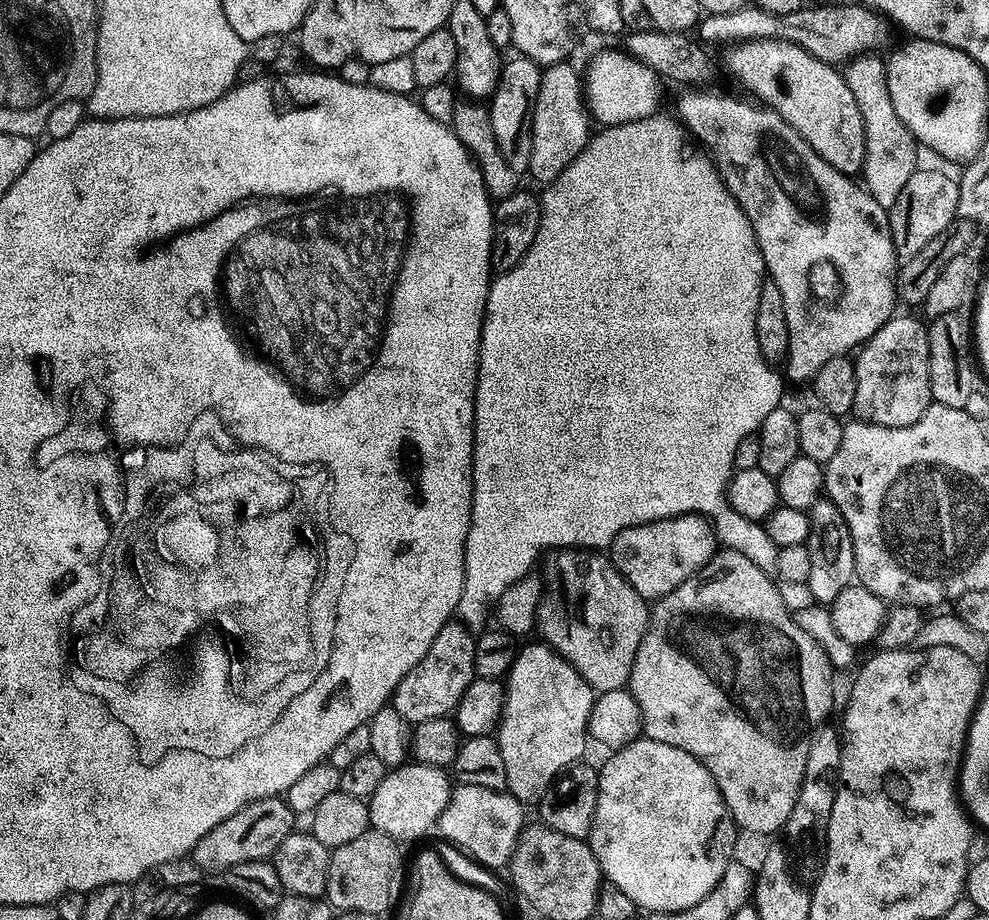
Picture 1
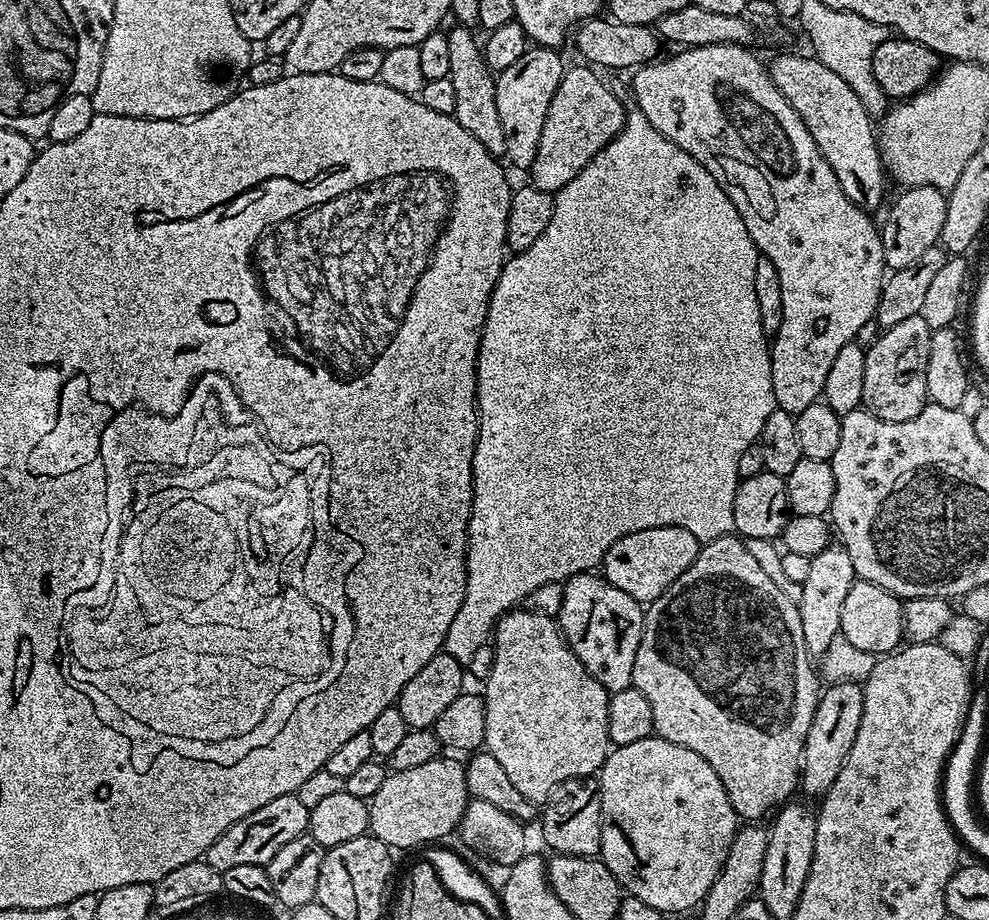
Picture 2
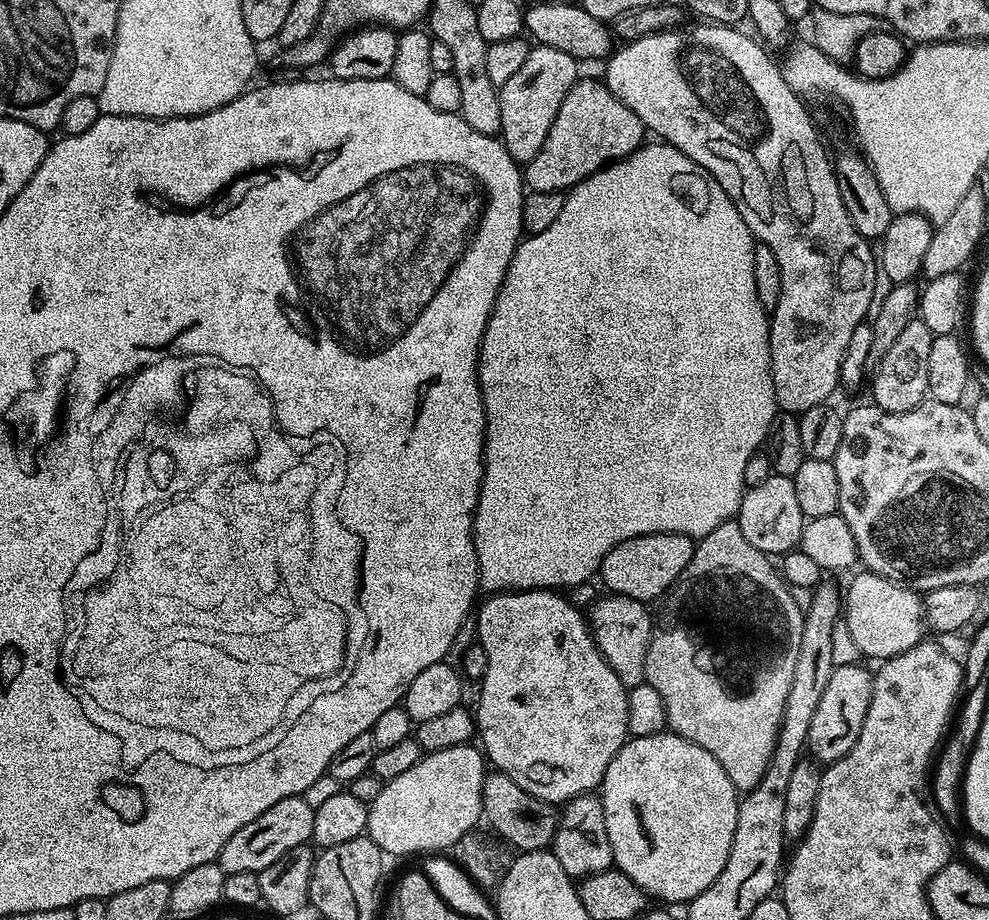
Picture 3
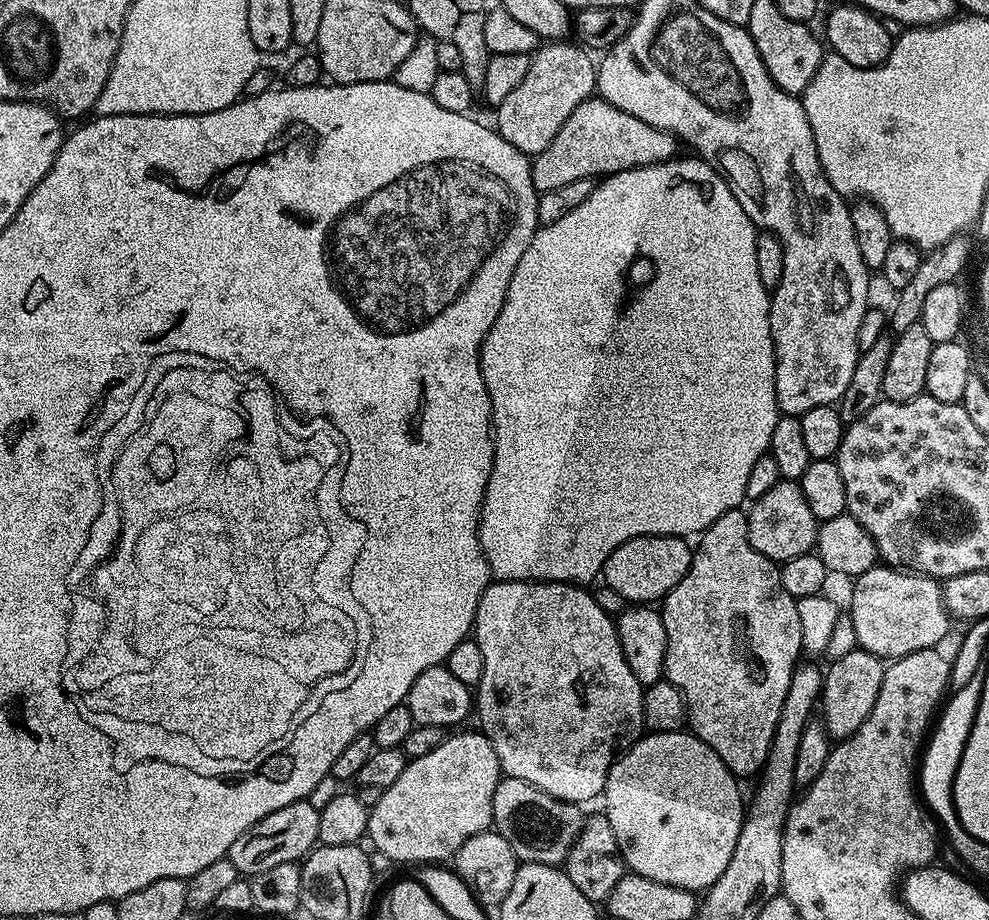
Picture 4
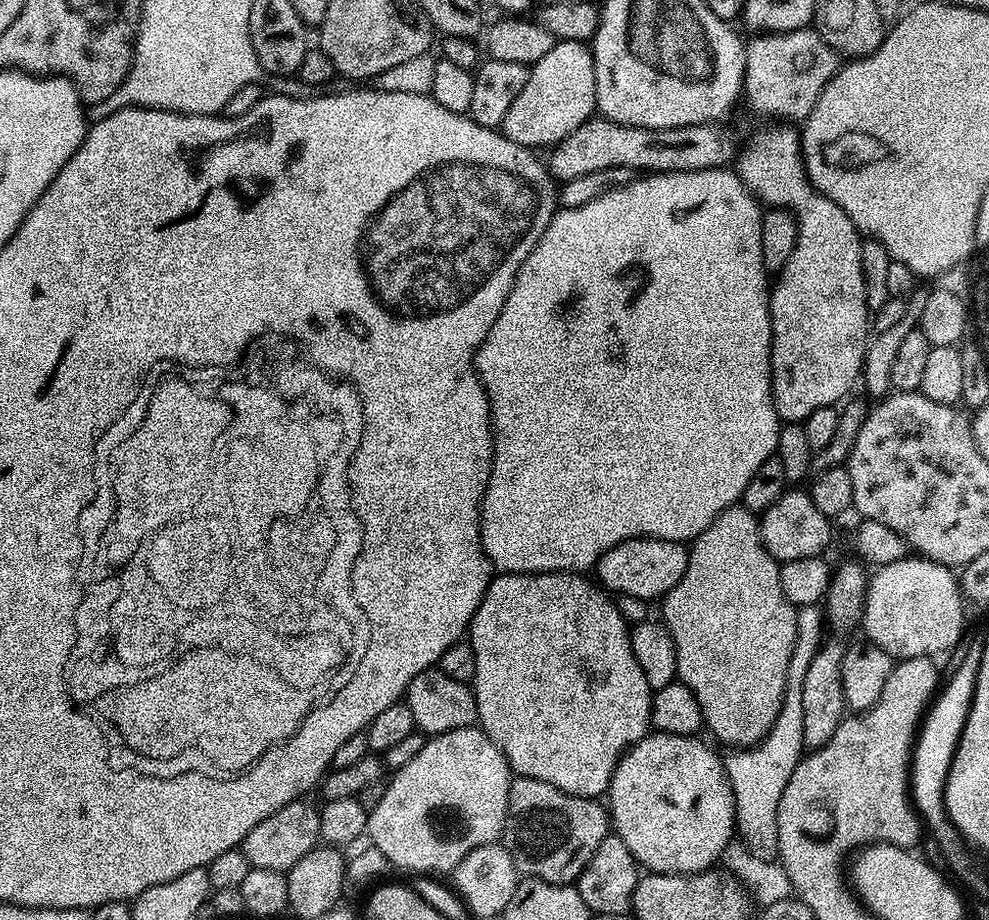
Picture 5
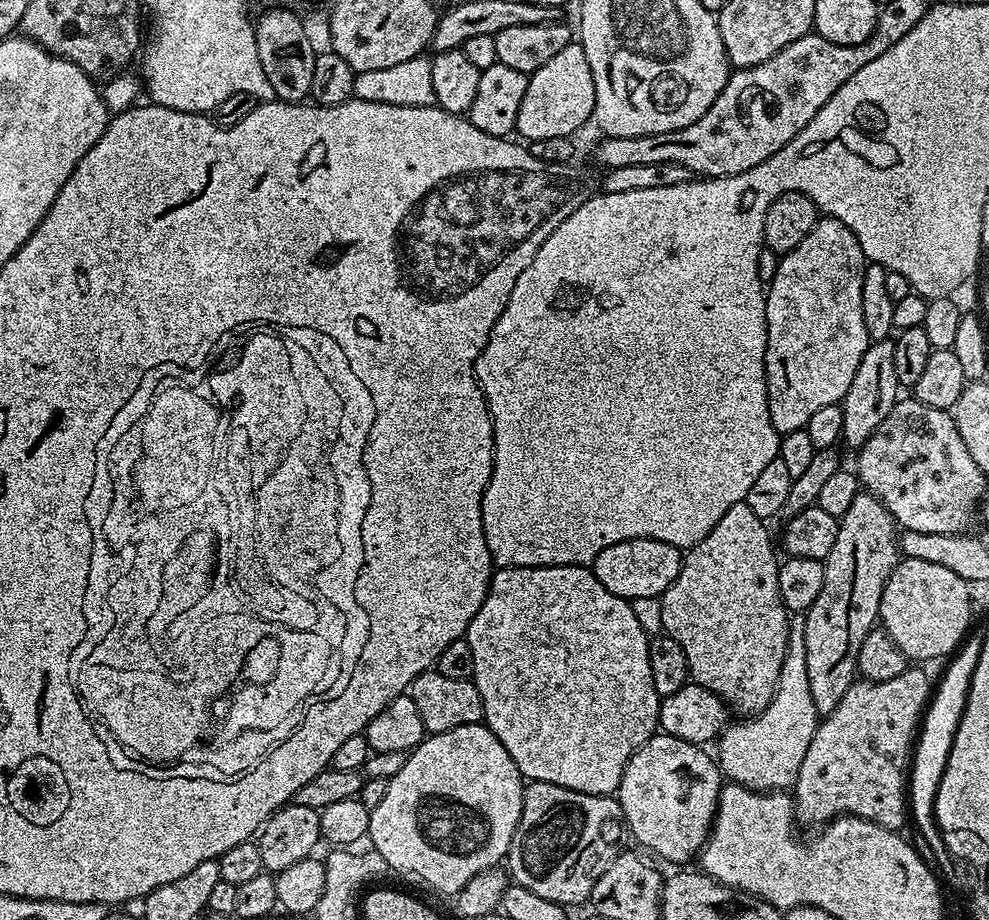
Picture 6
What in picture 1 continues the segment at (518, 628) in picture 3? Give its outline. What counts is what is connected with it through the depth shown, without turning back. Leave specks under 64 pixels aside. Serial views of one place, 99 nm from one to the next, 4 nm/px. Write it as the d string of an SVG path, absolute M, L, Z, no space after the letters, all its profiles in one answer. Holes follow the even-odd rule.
M539 642L540 644L528 644L523 649L522 647L517 651L512 668L509 669L506 675L506 691L504 693L504 714L500 717L498 725L498 743L500 746L500 753L502 754L502 762L506 766L506 782L508 783L507 791L514 795L517 800L521 802L539 801L540 797L544 795L544 791L552 785L552 781L560 775L564 769L577 763L581 759L580 756L584 752L584 747L590 744L590 735L588 731L588 719L592 714L594 705L594 690L584 679L578 674L578 670L569 660L564 660L563 657L555 651L555 649L548 646L547 643Z

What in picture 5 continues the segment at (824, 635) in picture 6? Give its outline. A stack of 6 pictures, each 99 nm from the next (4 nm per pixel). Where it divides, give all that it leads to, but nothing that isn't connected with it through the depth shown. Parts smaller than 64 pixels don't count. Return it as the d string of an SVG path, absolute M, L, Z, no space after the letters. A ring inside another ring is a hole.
M851 558L845 564L836 564L832 573L832 581L826 597L826 624L830 632L823 641L814 660L807 669L803 679L803 737L805 749L815 750L826 746L830 738L834 738L834 730L844 721L846 705L842 694L842 658L847 650L849 641L842 637L847 632L857 631L858 625L864 619L864 599L868 589L869 569L859 559Z

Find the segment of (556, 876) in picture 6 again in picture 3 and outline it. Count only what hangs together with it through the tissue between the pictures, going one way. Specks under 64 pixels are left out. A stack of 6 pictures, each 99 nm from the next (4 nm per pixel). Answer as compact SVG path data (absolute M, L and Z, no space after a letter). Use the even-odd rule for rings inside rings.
M492 770L485 775L482 786L482 806L484 807L483 819L492 823L491 831L504 844L513 849L516 847L520 852L548 848L556 836L557 809L547 804L545 800L534 798L534 794L522 790L522 786L518 786L514 778L506 778L506 774Z

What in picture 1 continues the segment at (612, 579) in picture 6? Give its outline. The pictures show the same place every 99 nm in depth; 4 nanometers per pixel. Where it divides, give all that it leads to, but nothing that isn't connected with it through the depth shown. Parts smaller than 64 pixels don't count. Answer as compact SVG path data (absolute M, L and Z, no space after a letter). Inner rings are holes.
M689 514L622 530L622 534L618 534L610 545L610 559L644 601L655 602L686 582L686 578L695 576L717 551L716 531L711 523L703 516Z

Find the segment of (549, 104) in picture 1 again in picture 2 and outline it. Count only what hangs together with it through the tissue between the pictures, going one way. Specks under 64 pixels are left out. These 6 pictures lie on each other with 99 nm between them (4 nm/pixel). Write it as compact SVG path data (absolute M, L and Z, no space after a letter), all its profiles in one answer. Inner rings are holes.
M565 67L562 82L558 82L558 90L554 90L550 98L546 122L542 122L542 138L538 138L538 154L534 154L530 183L543 192L560 192L562 186L577 176L624 125L626 108L620 105L619 98L600 81L599 71L583 67Z

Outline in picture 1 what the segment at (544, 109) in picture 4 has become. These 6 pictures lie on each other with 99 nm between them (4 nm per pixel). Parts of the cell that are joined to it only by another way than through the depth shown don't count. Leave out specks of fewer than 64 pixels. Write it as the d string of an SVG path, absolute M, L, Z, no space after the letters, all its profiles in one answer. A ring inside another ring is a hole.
M513 55L513 60L503 65L496 89L490 97L490 122L494 126L494 136L498 138L498 146L502 156L517 174L527 173L530 166L530 146L532 145L532 119L534 108L538 102L538 90L542 77L541 65L526 56Z

